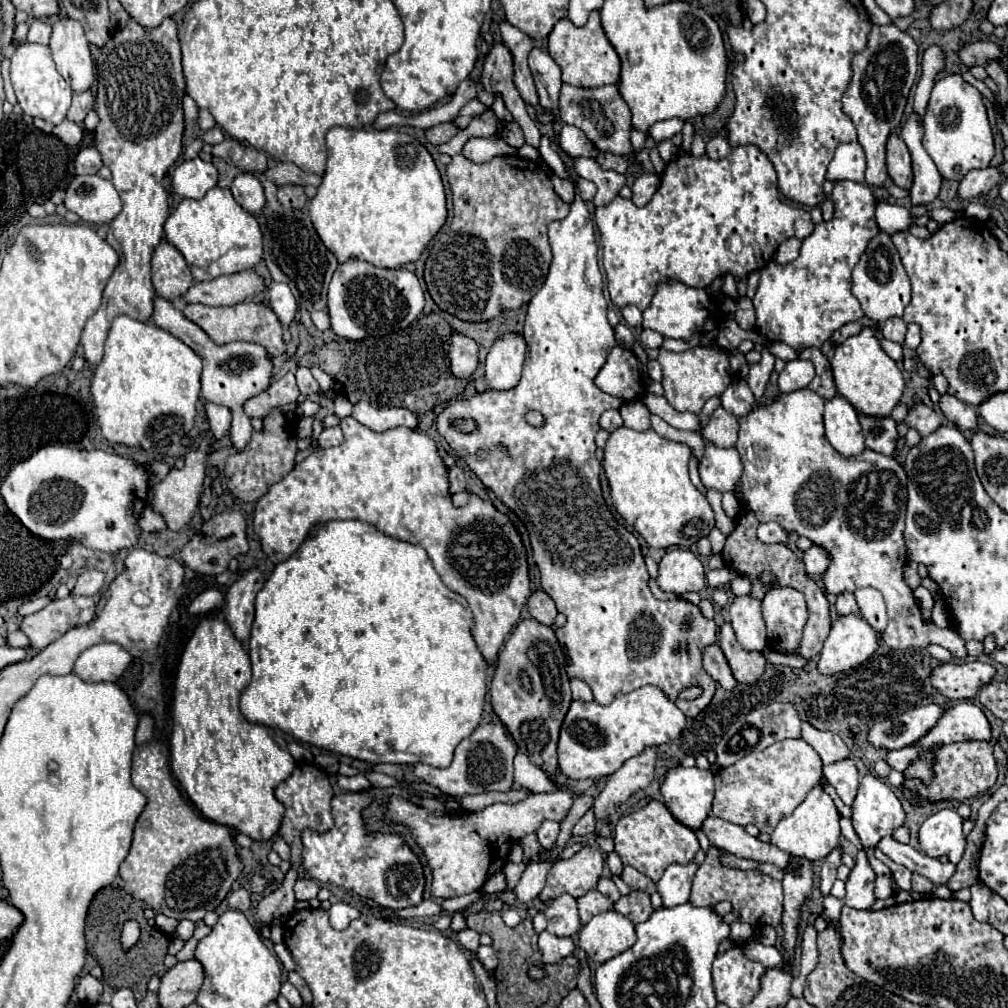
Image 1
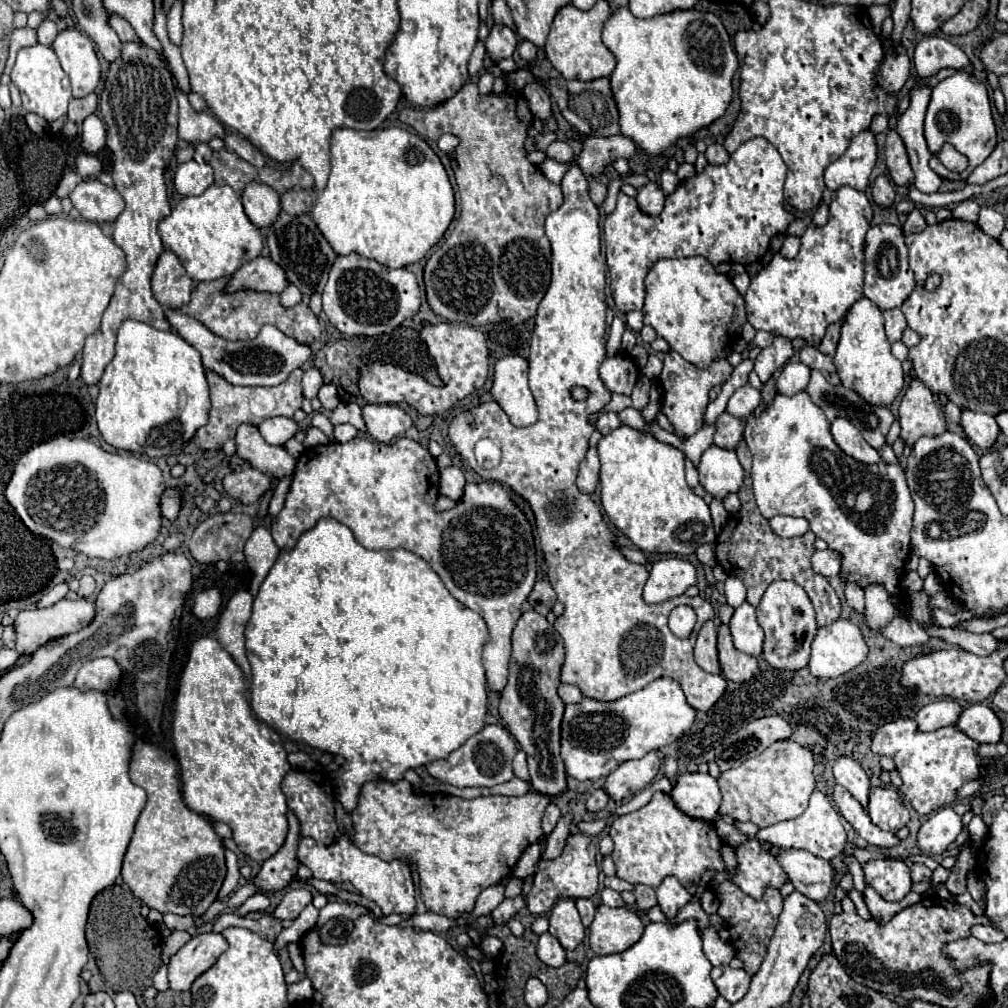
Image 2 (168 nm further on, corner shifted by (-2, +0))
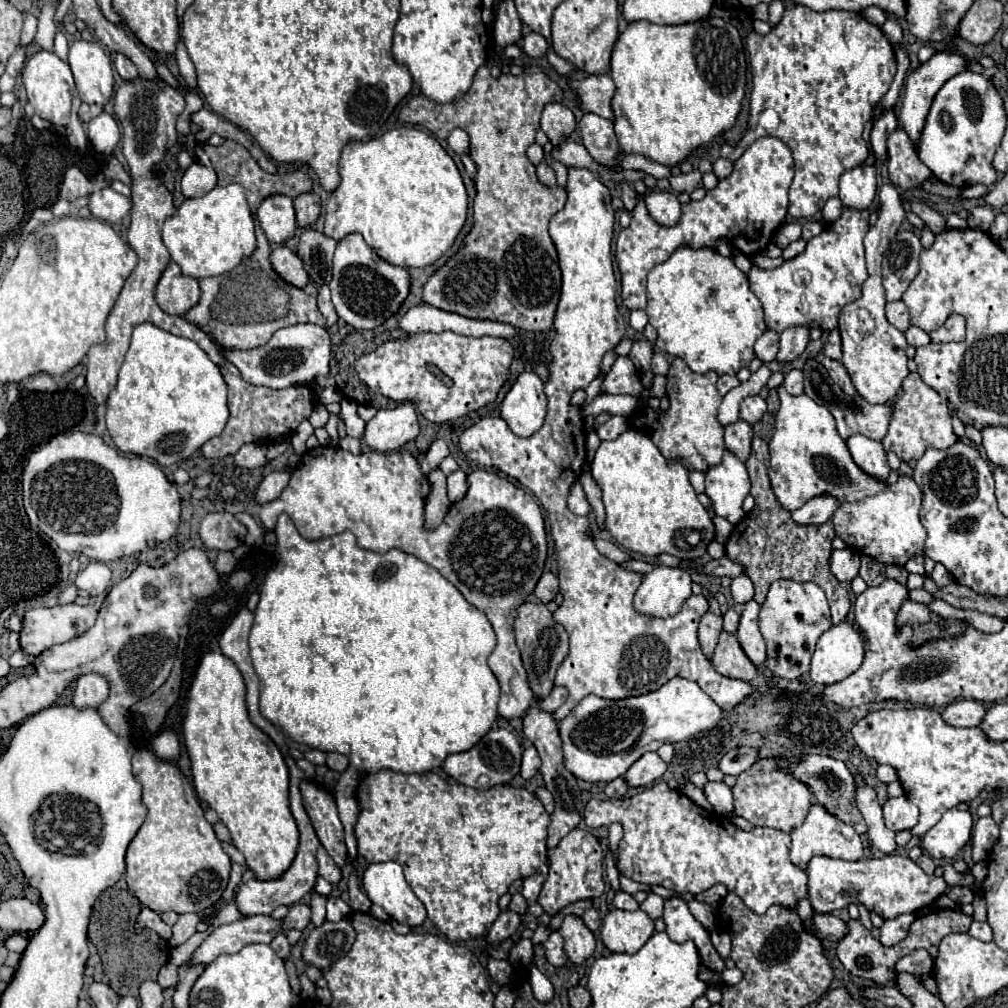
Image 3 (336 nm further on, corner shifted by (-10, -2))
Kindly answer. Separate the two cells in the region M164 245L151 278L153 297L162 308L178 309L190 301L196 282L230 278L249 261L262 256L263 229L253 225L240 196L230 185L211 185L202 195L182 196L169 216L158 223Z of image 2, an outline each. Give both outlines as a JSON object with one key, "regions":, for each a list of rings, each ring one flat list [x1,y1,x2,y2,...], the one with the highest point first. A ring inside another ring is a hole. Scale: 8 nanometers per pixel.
{"regions":[[[211,185,202,195,182,196,169,216,158,223,164,250,173,251,183,262,187,276,196,282,230,278,249,261,262,256,263,229,253,225,240,196,230,185]],[[163,250,151,278,153,297,162,308,178,309,190,301,195,283,173,251]]]}

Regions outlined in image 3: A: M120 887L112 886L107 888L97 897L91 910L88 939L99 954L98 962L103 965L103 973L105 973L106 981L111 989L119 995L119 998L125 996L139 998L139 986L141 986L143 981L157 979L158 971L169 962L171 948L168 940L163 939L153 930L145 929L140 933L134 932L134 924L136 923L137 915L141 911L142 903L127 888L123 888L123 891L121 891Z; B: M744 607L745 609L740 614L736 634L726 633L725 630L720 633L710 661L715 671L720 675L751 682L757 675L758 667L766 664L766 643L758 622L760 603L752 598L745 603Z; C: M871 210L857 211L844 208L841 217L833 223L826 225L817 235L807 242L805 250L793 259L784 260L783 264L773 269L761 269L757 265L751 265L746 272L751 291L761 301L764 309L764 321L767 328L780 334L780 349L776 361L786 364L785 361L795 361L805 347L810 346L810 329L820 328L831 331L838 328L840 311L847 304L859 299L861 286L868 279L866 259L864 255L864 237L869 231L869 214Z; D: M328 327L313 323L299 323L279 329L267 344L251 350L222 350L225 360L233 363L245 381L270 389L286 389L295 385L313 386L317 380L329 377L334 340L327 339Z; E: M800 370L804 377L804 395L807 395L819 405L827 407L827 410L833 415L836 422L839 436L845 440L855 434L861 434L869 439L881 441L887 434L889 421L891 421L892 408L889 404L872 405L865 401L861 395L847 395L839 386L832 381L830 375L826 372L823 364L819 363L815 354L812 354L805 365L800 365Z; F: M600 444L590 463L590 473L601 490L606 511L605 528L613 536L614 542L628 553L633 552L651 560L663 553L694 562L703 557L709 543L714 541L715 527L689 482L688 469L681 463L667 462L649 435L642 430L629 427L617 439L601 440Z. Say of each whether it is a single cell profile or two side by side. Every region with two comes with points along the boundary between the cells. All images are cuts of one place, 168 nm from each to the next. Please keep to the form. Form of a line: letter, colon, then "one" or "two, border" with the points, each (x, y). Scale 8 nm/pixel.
A: one
B: two, border (736, 634), (736, 639), (742, 651), (757, 668)
C: two, border (812, 327), (807, 323), (796, 323), (788, 326), (780, 334)
D: one
E: one
F: one

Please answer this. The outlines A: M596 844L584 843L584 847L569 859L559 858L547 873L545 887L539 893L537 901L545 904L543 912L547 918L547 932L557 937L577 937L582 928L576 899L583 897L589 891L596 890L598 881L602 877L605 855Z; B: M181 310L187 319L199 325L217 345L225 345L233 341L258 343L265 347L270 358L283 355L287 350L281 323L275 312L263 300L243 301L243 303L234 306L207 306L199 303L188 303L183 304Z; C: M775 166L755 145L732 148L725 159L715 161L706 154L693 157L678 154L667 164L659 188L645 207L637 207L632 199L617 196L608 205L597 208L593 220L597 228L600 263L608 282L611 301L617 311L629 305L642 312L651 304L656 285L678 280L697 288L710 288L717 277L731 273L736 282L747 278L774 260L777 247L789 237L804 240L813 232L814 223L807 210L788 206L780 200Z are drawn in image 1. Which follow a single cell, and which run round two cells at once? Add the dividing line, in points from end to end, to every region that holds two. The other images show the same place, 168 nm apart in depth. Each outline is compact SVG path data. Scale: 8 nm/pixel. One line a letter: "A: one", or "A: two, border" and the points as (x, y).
A: two, border (575, 900), (568, 893), (564, 893), (544, 903)
B: one
C: one

